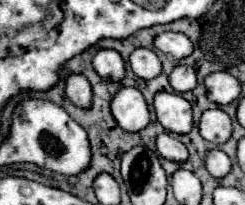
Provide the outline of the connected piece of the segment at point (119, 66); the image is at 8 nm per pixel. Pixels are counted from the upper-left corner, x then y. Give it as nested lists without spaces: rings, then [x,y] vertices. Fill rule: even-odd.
[[[107,48],[99,50],[93,56],[93,68],[103,80],[119,82],[125,76],[125,62],[117,50],[107,50]]]

